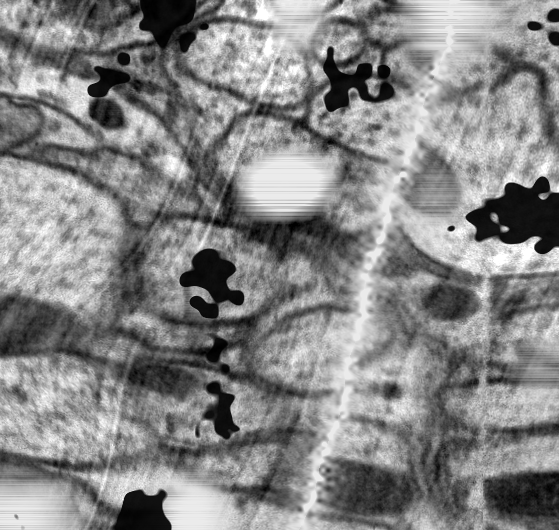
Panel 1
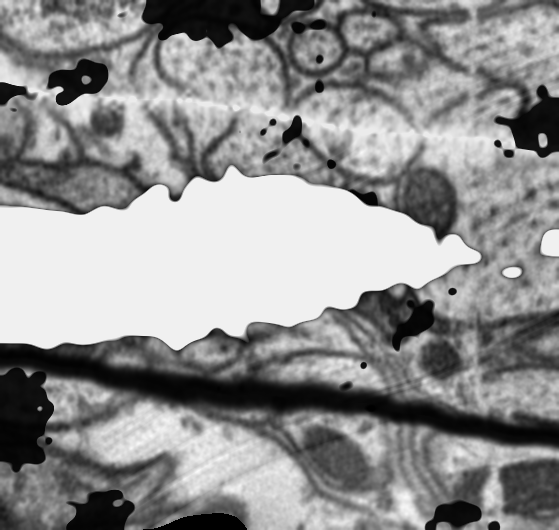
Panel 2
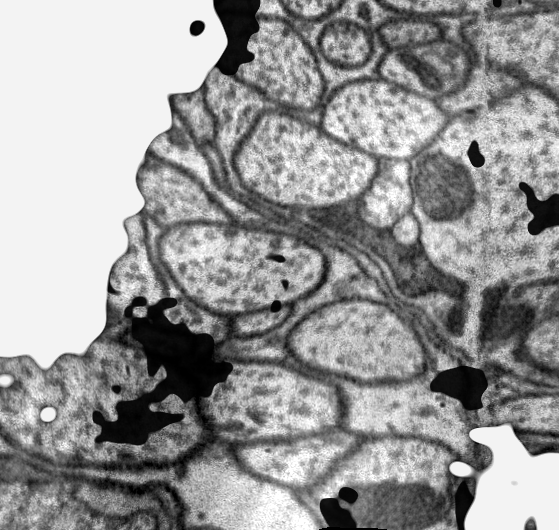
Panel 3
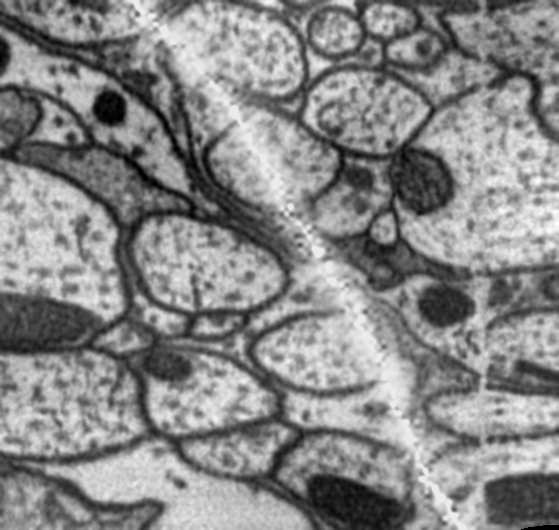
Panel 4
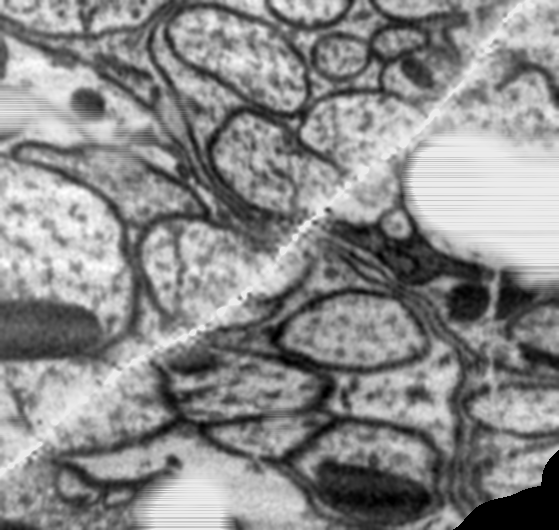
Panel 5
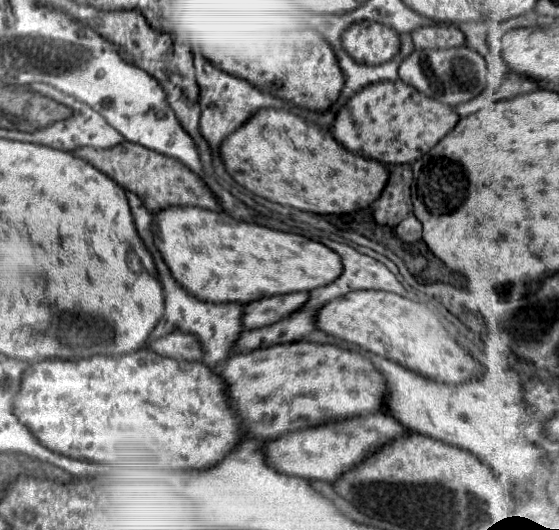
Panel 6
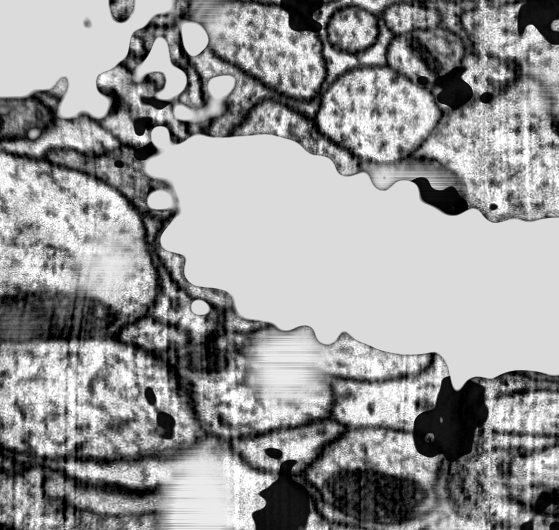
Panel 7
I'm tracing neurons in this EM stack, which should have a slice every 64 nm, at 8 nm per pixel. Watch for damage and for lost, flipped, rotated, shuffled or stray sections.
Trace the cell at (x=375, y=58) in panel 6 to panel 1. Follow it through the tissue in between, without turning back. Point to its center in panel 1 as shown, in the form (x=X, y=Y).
(x=336, y=42)

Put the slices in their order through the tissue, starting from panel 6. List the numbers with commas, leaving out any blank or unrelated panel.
6, 3, 7, 5, 1, 4, 2

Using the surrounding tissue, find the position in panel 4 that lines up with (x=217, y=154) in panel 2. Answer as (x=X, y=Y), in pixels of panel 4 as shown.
(x=213, y=152)

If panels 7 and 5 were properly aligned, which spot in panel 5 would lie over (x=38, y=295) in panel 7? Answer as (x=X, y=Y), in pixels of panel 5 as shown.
(x=32, y=308)

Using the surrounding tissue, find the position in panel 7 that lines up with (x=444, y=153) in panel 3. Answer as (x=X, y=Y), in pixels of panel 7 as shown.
(x=436, y=156)

